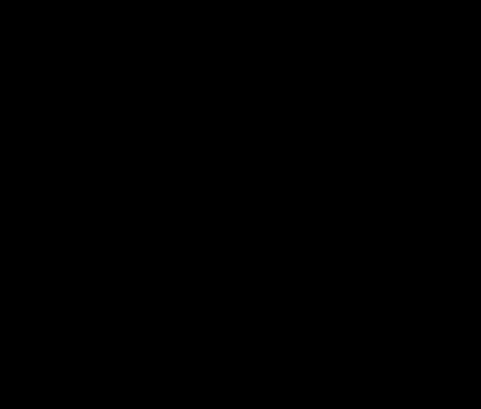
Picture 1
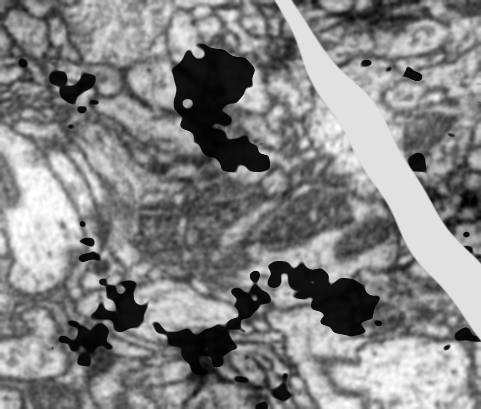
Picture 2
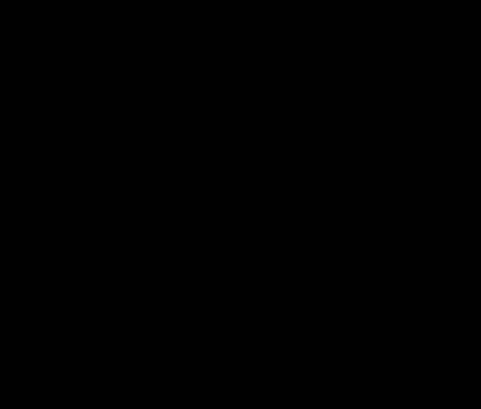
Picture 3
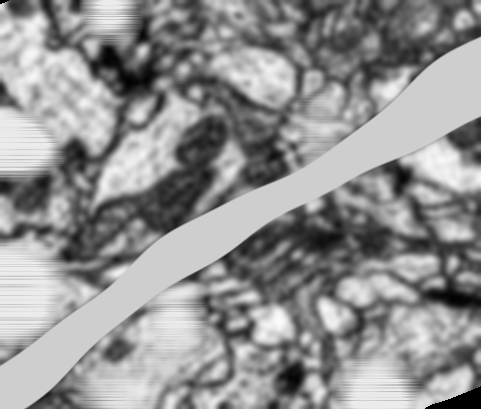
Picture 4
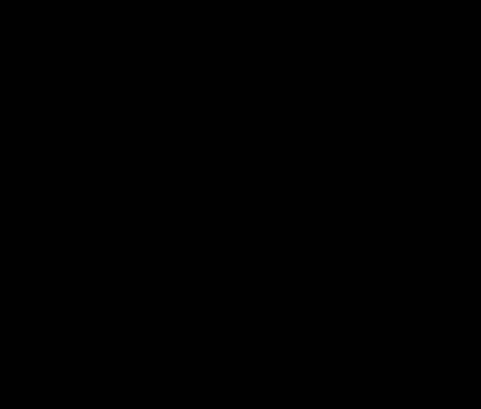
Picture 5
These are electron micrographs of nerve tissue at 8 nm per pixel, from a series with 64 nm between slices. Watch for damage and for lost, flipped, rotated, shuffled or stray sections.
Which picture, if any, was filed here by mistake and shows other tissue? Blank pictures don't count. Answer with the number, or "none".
none

